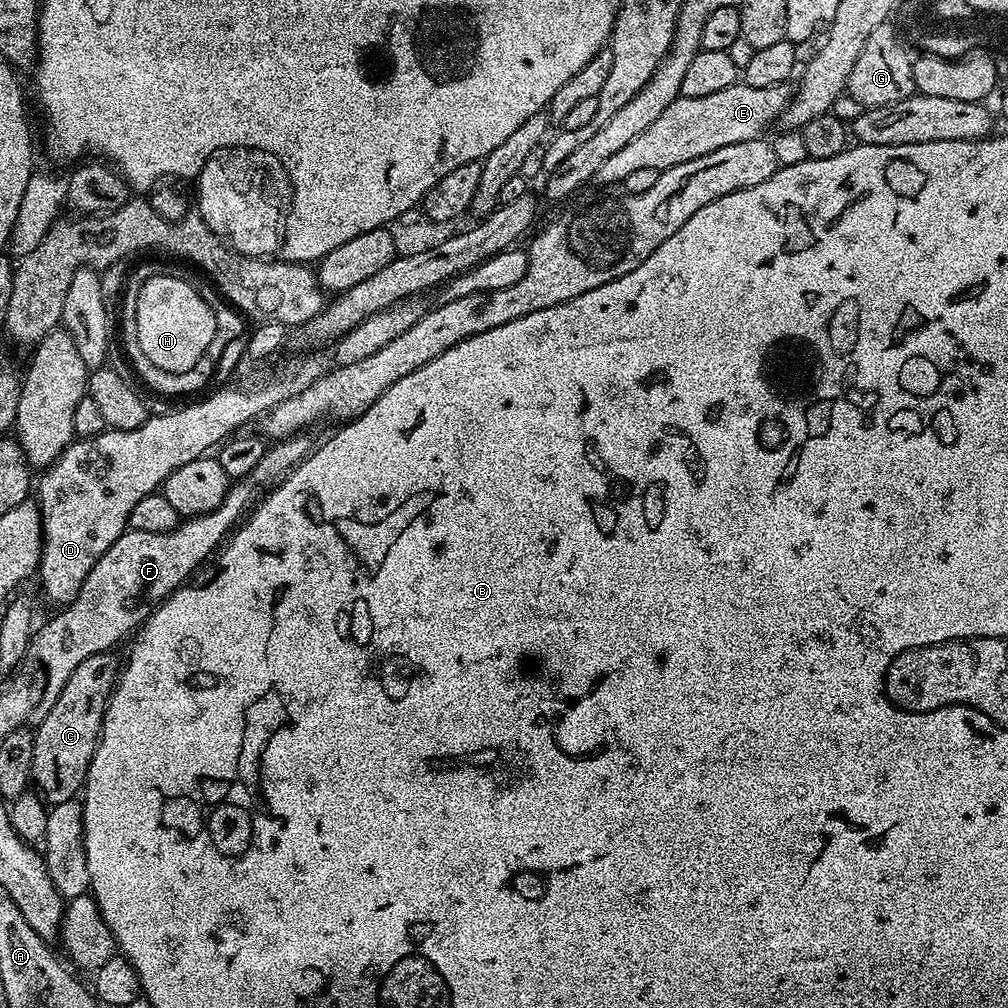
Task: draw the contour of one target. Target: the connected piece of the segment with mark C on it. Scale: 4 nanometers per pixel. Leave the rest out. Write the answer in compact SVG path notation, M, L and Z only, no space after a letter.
M107 652L86 658L67 679L58 701L54 702L50 713L33 733L31 781L49 805L73 800L83 789L85 774L93 760L104 724L105 710L122 667L121 661L116 661L112 655Z

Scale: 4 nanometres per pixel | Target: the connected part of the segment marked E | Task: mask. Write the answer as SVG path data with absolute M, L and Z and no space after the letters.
M737 82L726 86L726 90L718 90L715 94L705 94L703 98L686 98L677 96L662 115L656 121L650 122L638 138L632 139L622 150L618 150L605 162L598 174L595 176L595 183L612 184L608 186L623 185L624 180L632 172L637 170L658 170L664 172L668 168L678 166L682 162L690 162L694 158L702 158L702 154L714 154L714 150L722 150L722 146L734 146L734 142L750 142L761 139L764 132L771 124L779 121L780 115L786 110L786 106L792 100L794 91L791 83L779 84L778 86L750 86L743 82Z

